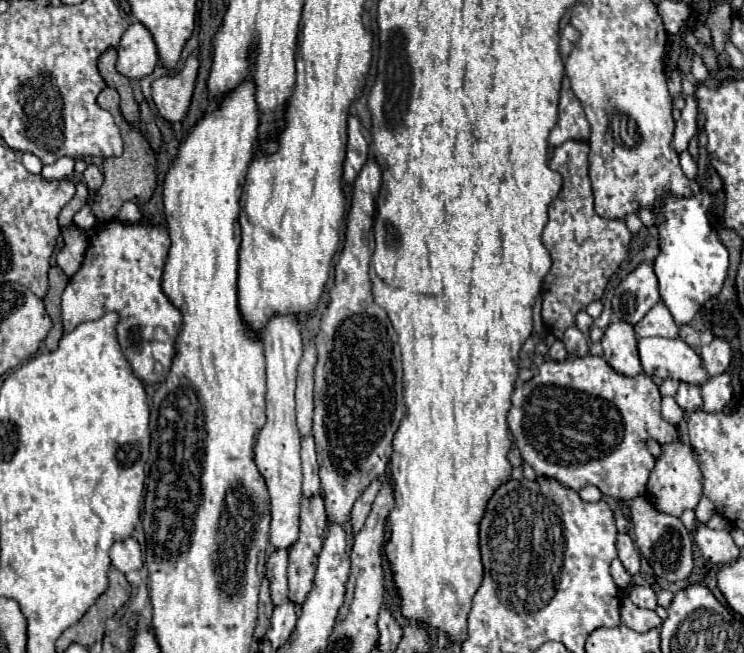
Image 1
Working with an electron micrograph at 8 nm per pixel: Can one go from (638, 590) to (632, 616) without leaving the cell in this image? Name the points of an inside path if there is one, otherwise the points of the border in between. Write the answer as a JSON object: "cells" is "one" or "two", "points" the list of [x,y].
{"cells":"two","points":[[628,598],[637,607],[640,607],[641,609],[655,610]]}

